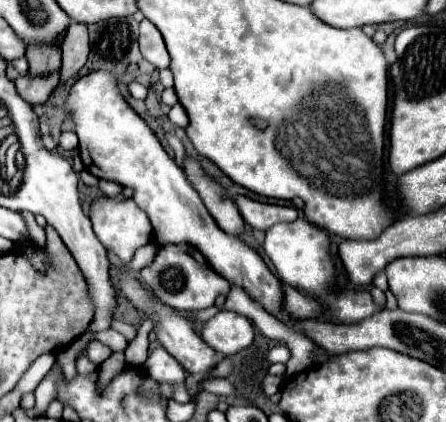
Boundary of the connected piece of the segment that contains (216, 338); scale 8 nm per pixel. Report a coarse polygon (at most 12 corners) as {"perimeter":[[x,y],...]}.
{"perimeter":[[220,311],[202,327],[202,339],[222,355],[246,349],[252,323]]}

